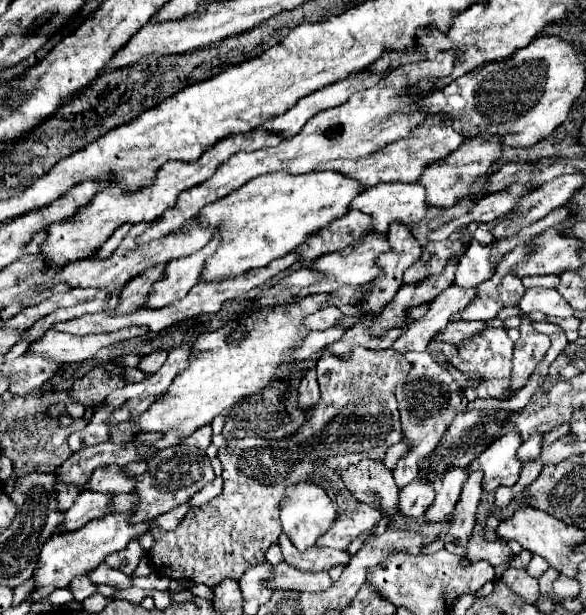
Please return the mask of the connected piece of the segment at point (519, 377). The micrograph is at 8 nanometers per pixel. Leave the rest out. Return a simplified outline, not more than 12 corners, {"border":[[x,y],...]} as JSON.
{"border":[[521,317],[513,353],[513,385],[521,389],[551,347],[549,337]]}

